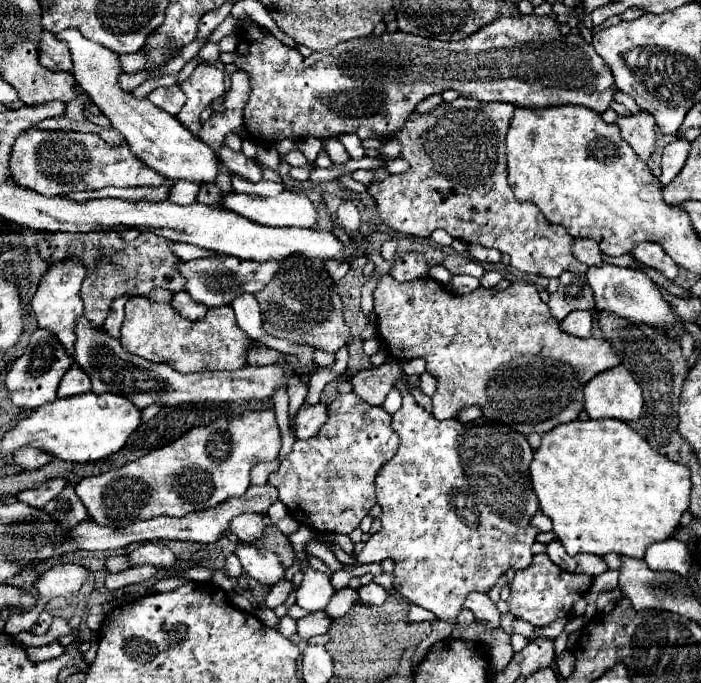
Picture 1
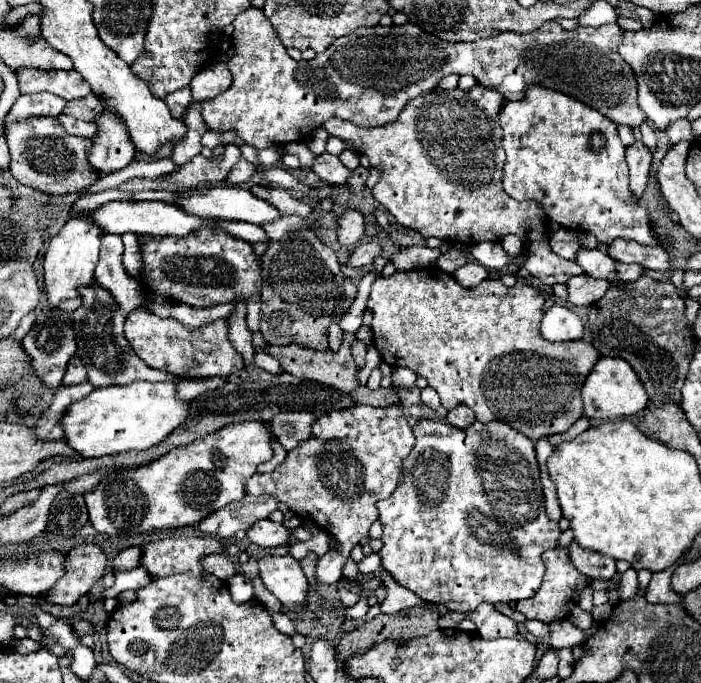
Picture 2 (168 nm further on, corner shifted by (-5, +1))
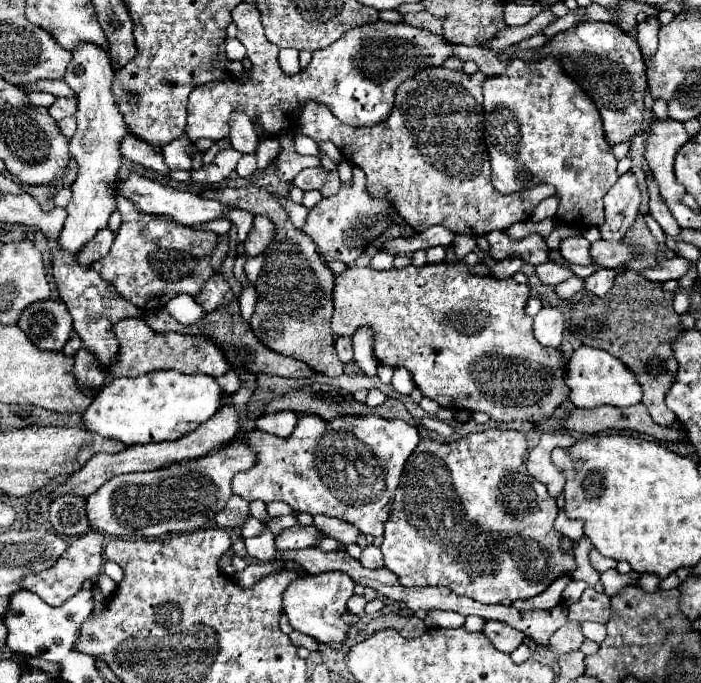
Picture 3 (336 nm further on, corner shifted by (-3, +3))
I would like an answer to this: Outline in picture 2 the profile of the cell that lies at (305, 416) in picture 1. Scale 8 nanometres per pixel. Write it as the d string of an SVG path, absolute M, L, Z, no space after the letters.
M286 411L274 415L270 421L276 439L282 443L286 451L302 445L312 435L312 425L316 417L310 411Z

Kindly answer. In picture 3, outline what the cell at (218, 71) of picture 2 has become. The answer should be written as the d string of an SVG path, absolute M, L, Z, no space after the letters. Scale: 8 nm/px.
M126 197L118 199L118 211L122 215L122 223L112 249L108 257L94 261L90 267L96 269L120 297L142 311L160 309L180 293L196 295L200 285L212 277L210 257L216 247L216 233L194 231L158 215L142 215Z

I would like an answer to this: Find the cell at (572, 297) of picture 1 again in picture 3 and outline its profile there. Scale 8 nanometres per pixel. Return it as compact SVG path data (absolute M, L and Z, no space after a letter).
M620 265L616 269L598 269L596 273L592 273L588 279L584 279L584 289L598 295L598 297L604 297L608 293L608 289L612 287L616 275L620 271L624 271L626 265Z

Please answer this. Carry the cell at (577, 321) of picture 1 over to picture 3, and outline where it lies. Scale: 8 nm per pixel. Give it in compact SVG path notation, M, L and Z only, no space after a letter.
M544 307L534 317L534 337L544 347L558 347L564 335L564 315L556 307Z

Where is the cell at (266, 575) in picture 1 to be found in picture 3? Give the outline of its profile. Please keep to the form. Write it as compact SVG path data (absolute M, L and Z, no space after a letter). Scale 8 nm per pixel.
M328 571L322 575L306 575L288 585L284 593L284 613L294 631L306 633L332 649L340 649L346 643L350 631L350 625L342 619L342 615L348 611L346 601L352 597L352 593L354 581L348 579L346 573Z

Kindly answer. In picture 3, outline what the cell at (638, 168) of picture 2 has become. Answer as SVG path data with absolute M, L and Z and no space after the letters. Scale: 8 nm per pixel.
M624 173L604 197L604 223L598 225L602 239L622 241L634 225L640 205L640 185L632 173Z

